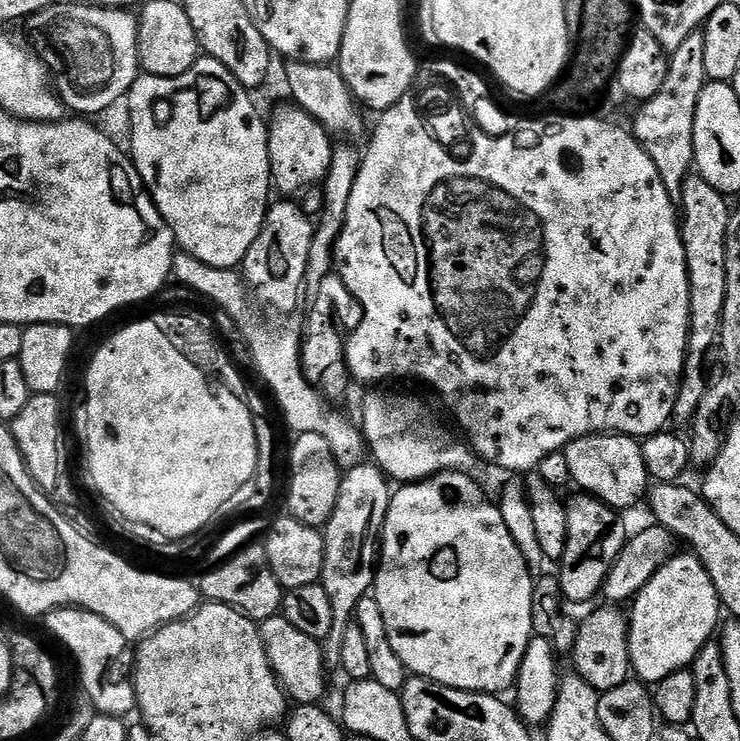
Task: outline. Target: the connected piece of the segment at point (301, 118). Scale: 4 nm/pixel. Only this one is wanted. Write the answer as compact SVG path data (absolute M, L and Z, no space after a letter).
M287 102L276 113L268 124L268 149L270 166L275 191L284 198L296 198L316 185L323 185L328 173L330 149L334 140L330 133L316 121L310 113L299 108L295 103Z

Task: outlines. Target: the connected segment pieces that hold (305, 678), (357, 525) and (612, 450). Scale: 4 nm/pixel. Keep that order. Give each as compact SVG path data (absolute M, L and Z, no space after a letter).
M282 614L263 621L259 630L276 682L283 688L289 701L296 704L320 704L324 696L324 660L326 661L321 641L310 638L310 634L302 634L302 630L290 626L290 622L286 622Z
M375 463L355 464L341 475L334 514L330 514L327 524L322 529L324 569L320 578L333 614L332 633L326 641L326 652L329 657L339 657L344 631L350 626L358 602L373 591L384 519L391 501L390 481Z
M593 434L570 442L562 450L570 466L571 483L615 510L636 504L649 491L650 477L639 439L619 434Z

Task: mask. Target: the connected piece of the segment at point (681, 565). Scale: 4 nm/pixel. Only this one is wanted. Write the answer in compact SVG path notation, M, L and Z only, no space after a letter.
M692 554L673 555L661 565L644 589L636 593L630 607L628 662L631 671L648 686L655 686L662 678L687 669L704 645L713 639L721 623L722 607L715 588L707 570Z

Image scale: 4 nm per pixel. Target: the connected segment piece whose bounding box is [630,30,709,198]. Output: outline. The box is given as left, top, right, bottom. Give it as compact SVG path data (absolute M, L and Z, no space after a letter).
M703 31L692 32L682 46L671 49L668 58L666 82L654 98L643 101L636 112L636 121L630 124L630 131L636 141L650 154L658 174L673 198L679 197L685 180L694 168L694 114L698 110L698 98L702 98L704 85L709 83L706 74Z

